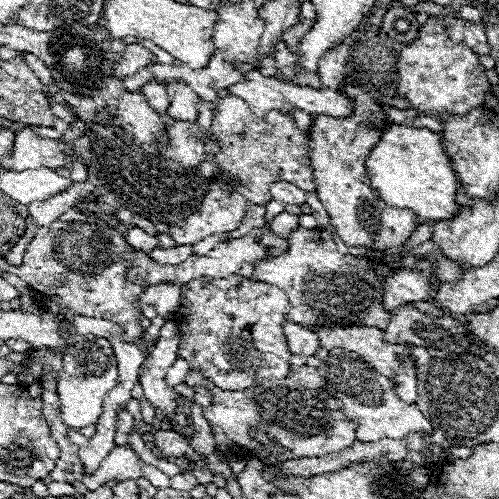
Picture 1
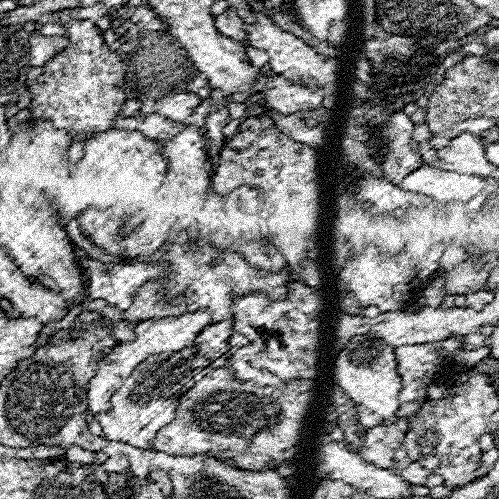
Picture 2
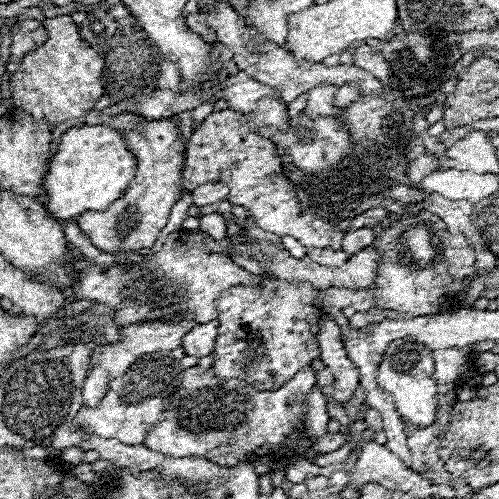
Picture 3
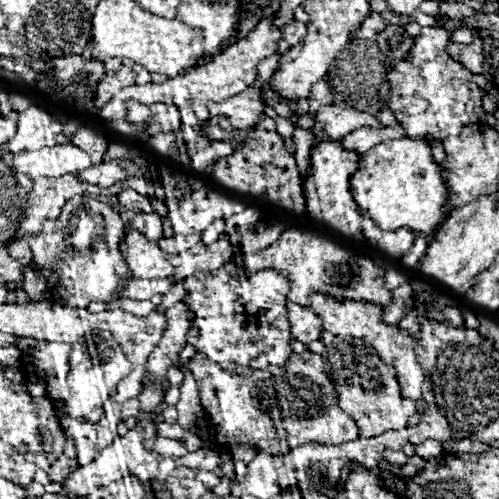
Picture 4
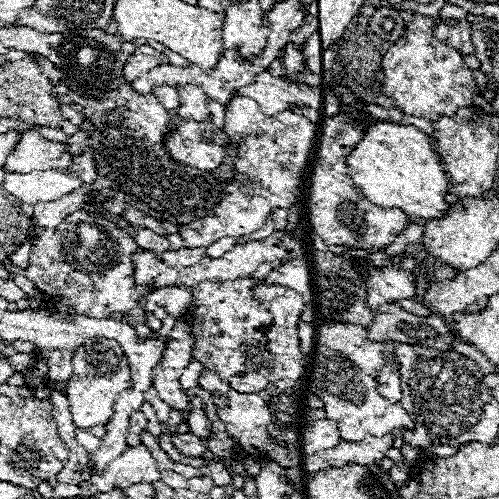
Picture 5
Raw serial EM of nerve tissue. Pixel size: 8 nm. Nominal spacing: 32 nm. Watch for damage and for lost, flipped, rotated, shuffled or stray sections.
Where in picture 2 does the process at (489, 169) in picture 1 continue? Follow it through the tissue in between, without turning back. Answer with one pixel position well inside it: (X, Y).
(37, 157)

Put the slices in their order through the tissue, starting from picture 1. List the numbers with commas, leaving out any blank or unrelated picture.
1, 5, 3, 4, 2

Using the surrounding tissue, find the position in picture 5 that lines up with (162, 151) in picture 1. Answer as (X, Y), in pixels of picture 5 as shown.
(175, 152)

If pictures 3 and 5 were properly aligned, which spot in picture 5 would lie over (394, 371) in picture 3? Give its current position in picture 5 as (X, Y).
(115, 372)

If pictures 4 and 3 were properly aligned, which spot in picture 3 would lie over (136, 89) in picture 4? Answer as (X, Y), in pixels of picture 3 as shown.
(353, 71)

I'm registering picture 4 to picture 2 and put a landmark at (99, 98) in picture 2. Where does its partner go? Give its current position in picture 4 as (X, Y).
(416, 107)

